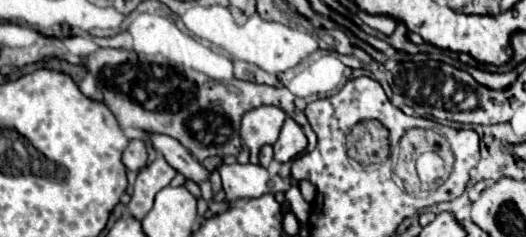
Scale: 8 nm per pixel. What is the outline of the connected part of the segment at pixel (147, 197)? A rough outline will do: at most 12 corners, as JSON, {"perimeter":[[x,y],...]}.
{"perimeter":[[162,156],[138,172],[130,214],[142,220],[176,170]]}

